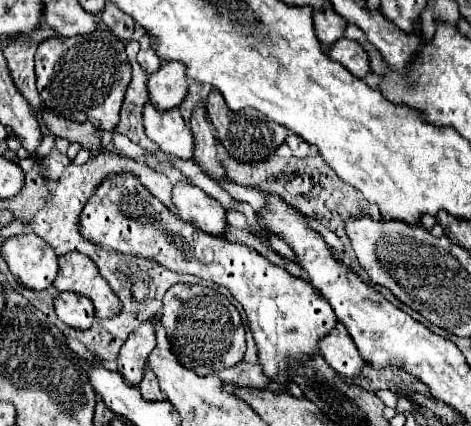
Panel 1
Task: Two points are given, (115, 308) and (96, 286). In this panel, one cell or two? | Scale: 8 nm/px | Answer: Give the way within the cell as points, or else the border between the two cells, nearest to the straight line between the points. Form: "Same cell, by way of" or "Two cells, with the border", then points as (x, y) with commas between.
Same cell, by way of (107, 303)

